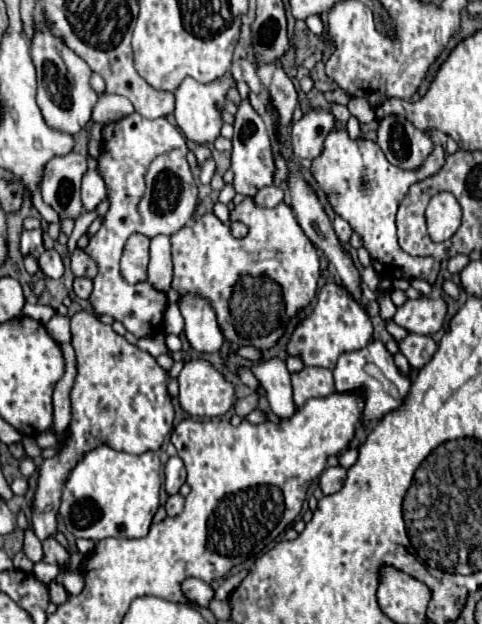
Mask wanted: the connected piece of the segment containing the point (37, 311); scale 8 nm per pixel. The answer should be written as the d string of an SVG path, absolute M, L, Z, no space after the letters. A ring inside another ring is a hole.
M24 304L24 308L22 308L22 314L24 316L30 316L30 318L36 318L38 322L42 322L42 324L46 324L52 316L54 316L54 308L50 308L50 306L44 306L44 304Z

